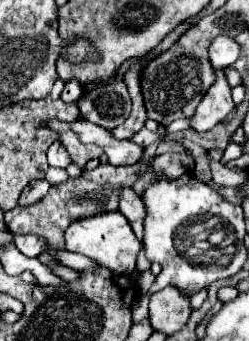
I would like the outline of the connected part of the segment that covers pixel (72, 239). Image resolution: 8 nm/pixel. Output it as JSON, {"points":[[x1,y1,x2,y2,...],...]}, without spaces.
{"points":[[113,211,73,221,65,229,65,249,81,253,113,273,133,273,137,255,141,251,141,241,135,237,131,225,127,225,127,219,119,211]]}

